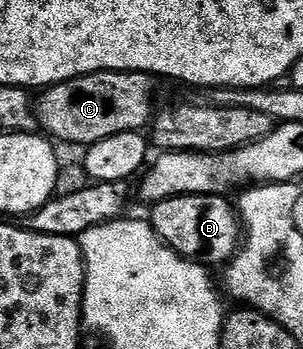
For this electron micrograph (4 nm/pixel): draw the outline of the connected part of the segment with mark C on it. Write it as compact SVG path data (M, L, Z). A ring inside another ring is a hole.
M93 72L52 84L37 97L36 120L55 141L81 146L112 138L112 134L142 132L156 115L154 83L155 77L148 72Z

